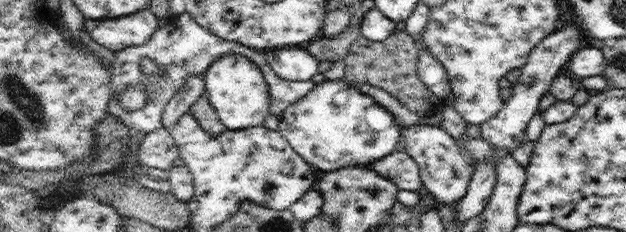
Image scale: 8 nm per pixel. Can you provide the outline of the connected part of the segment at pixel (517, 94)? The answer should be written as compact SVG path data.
M576 20L566 22L560 29L542 39L530 52L526 64L521 68L521 74L517 81L512 84L512 96L504 106L500 108L496 116L480 124L481 139L487 148L501 149L512 153L520 143L525 140L524 133L534 114L538 114L542 95L549 92L550 85L560 68L572 58L572 53L577 51L583 43L580 41L582 28Z

